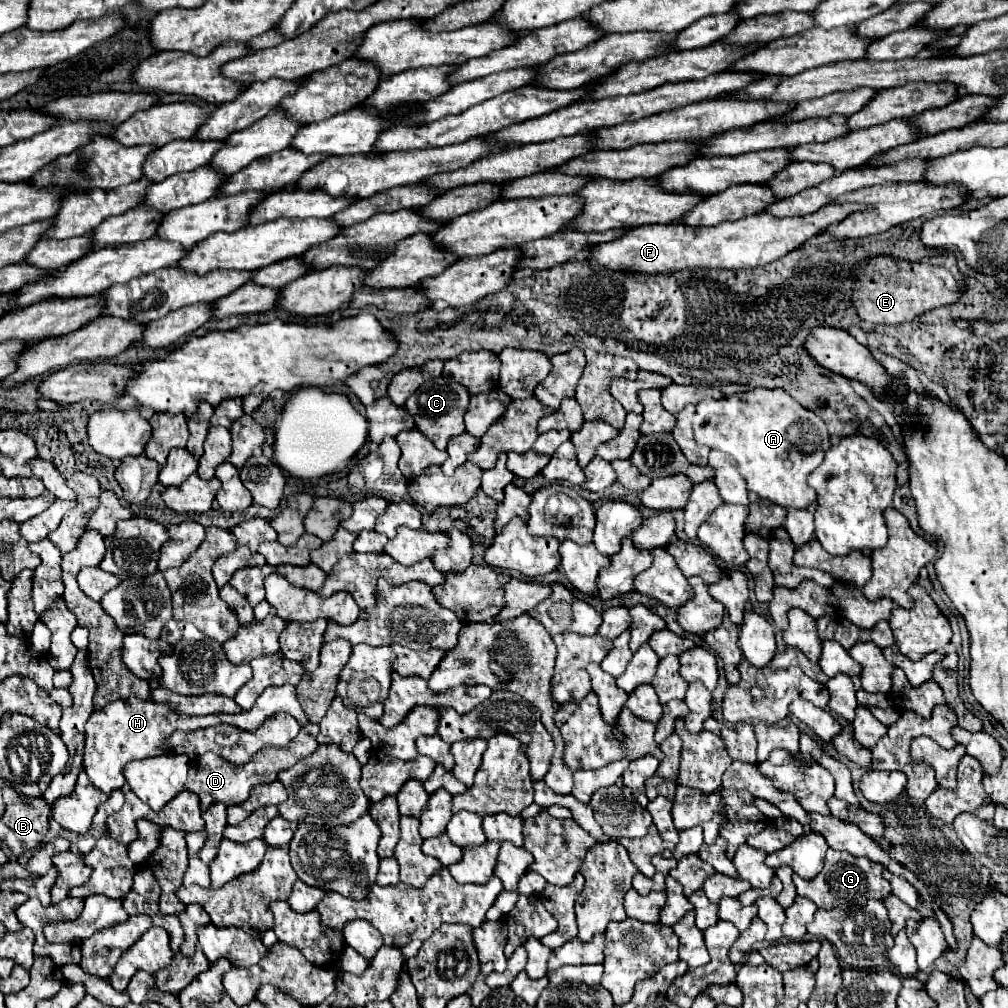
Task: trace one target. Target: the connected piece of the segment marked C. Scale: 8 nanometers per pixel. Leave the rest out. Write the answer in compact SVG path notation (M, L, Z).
M440 376L436 380L424 382L408 398L406 410L414 416L416 428L422 430L422 434L426 434L434 442L434 446L438 450L446 450L448 440L452 436L456 436L456 434L464 432L464 420L462 418L464 418L464 412L468 410L468 400L470 400L470 394L462 384L458 384L458 382L454 382L454 380L446 378L446 376Z

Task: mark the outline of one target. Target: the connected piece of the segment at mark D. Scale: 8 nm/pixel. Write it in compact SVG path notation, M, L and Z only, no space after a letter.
M308 724L300 730L300 734L290 742L290 746L286 748L276 748L276 746L266 746L262 750L258 750L252 760L248 764L230 764L226 762L224 758L208 752L204 754L202 758L194 760L190 764L190 772L188 772L188 782L186 782L186 790L194 792L200 796L200 810L204 812L208 806L212 806L214 802L222 802L226 806L236 806L236 804L242 804L250 790L258 784L270 784L278 778L278 772L294 766L300 758L306 758L310 756L316 748L318 748L318 742L316 742L316 734L318 734L318 724Z

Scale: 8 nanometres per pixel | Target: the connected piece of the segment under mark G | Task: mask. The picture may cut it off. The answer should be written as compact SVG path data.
M828 850L824 858L824 868L812 878L804 880L798 874L794 874L794 884L798 890L798 896L804 896L812 900L818 908L834 910L834 908L850 908L850 906L864 906L870 898L886 898L890 894L890 882L882 878L884 866L878 866L876 862L870 862L868 858L858 858L846 852Z

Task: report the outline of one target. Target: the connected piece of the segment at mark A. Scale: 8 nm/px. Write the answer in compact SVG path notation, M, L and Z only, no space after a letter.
M754 388L750 392L724 396L722 400L704 398L696 406L692 426L694 426L694 440L698 444L722 450L734 458L736 466L740 468L740 474L748 482L748 490L756 492L758 496L784 508L788 506L802 508L816 500L816 492L806 484L806 476L824 460L824 454L830 448L830 436L824 420L814 412L806 410L804 406L800 406L786 390Z

